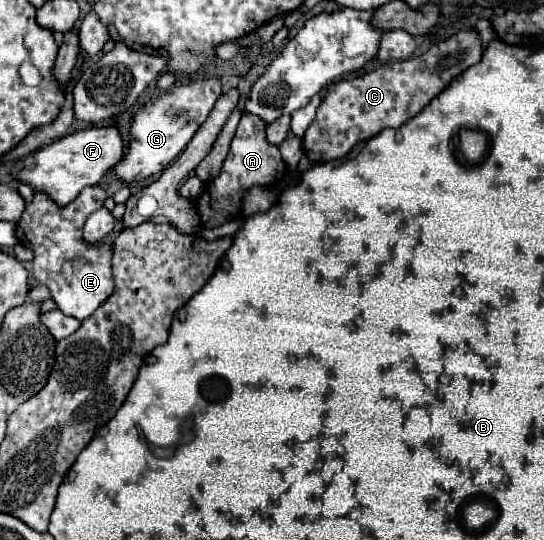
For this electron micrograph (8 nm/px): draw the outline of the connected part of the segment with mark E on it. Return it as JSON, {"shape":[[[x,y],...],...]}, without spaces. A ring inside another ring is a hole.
{"shape":[[[88,186],[66,206],[58,206],[46,192],[34,192],[34,198],[26,204],[22,218],[16,224],[16,238],[22,246],[34,252],[34,280],[50,288],[56,306],[76,320],[88,318],[114,288],[112,282],[112,246],[90,244],[82,236],[86,218],[104,206],[108,198],[100,186]]]}

